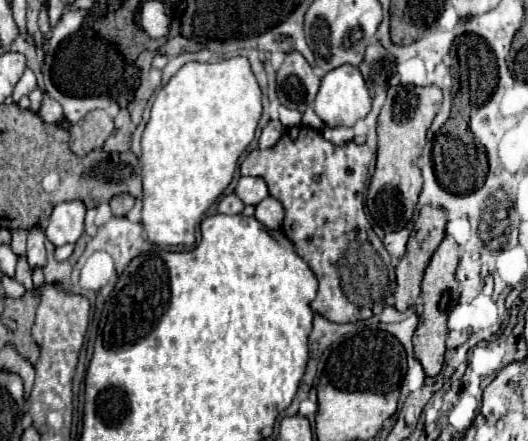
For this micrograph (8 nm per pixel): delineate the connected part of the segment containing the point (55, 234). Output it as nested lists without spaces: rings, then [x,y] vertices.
[[[80,200],[72,202],[62,202],[52,210],[52,216],[46,226],[46,238],[54,246],[64,246],[64,244],[74,244],[82,232],[84,232],[84,214],[86,206]]]

